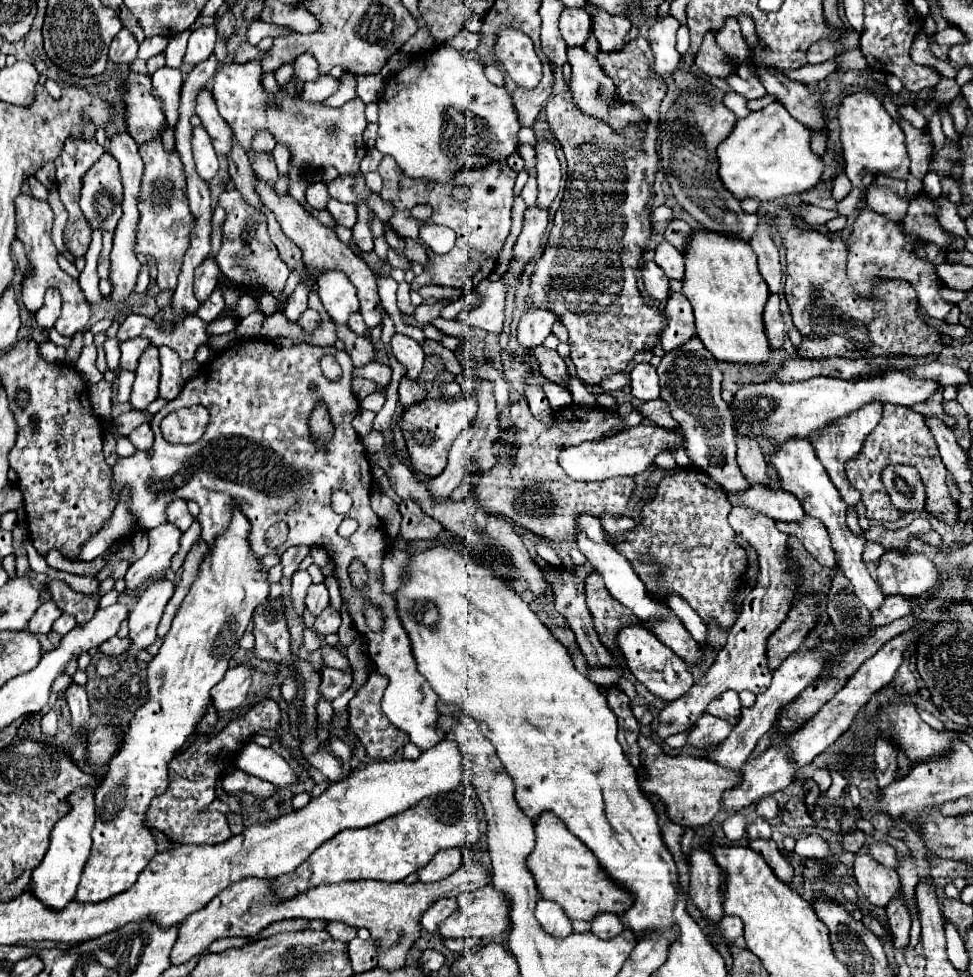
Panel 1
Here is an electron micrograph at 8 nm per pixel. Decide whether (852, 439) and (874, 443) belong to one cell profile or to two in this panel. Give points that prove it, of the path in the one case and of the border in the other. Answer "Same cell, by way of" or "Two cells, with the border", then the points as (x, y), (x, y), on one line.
Two cells, with the border (861, 499), (861, 493), (849, 482), (845, 466), (847, 466), (847, 462), (859, 456), (865, 436), (871, 433), (874, 427), (882, 420), (884, 404)

